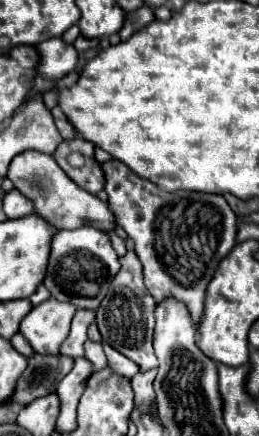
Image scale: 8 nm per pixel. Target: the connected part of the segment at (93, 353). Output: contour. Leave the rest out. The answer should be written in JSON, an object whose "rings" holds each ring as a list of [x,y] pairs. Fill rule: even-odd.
{"rings":[[[87,341],[87,345],[85,345],[85,359],[87,361],[91,361],[91,365],[93,365],[93,373],[99,369],[105,369],[105,365],[107,365],[107,357],[105,357],[105,353],[103,353],[103,345],[101,343],[93,343],[93,341]]]}

